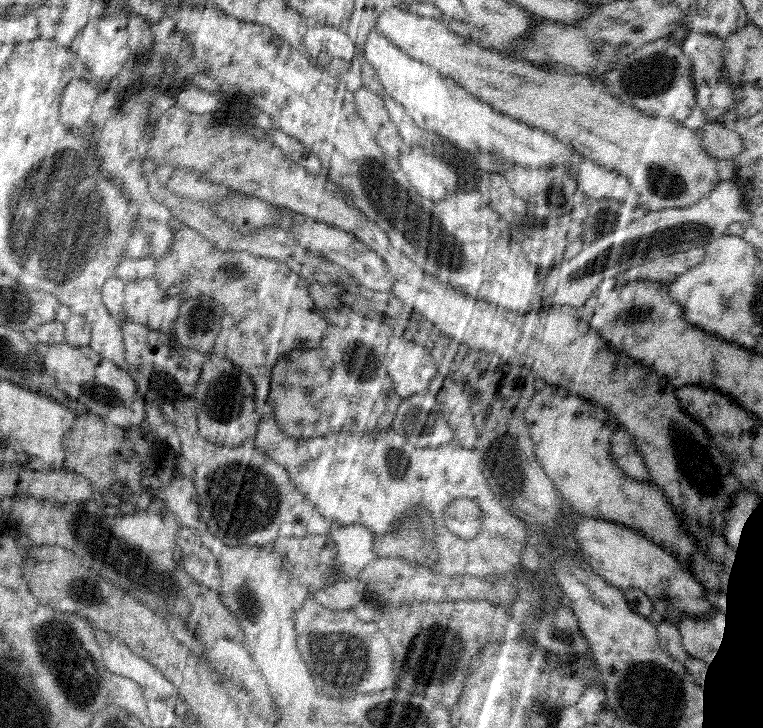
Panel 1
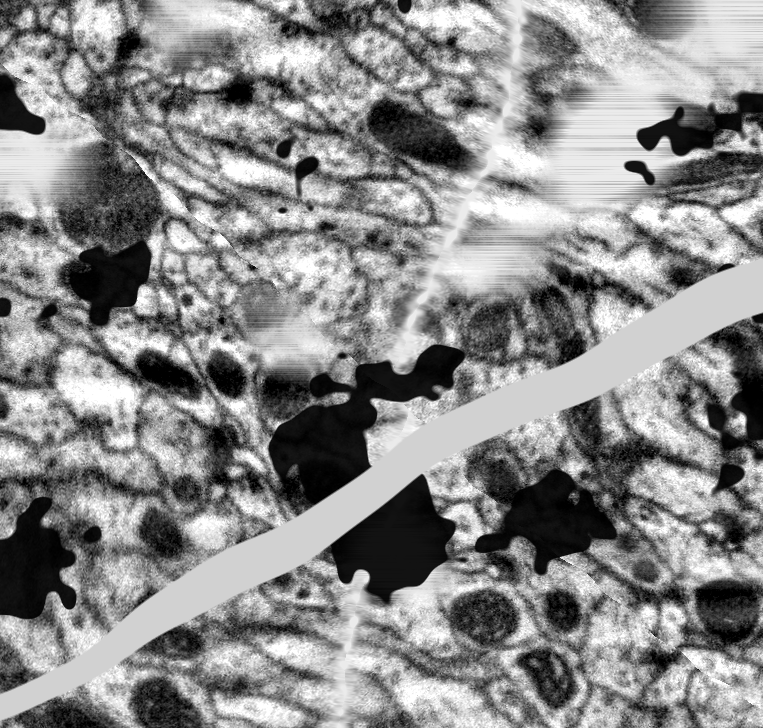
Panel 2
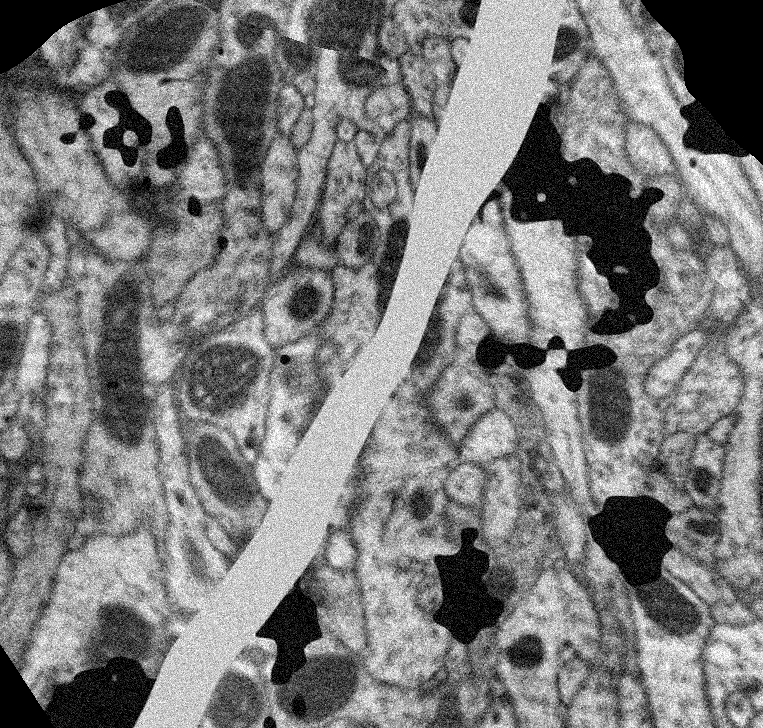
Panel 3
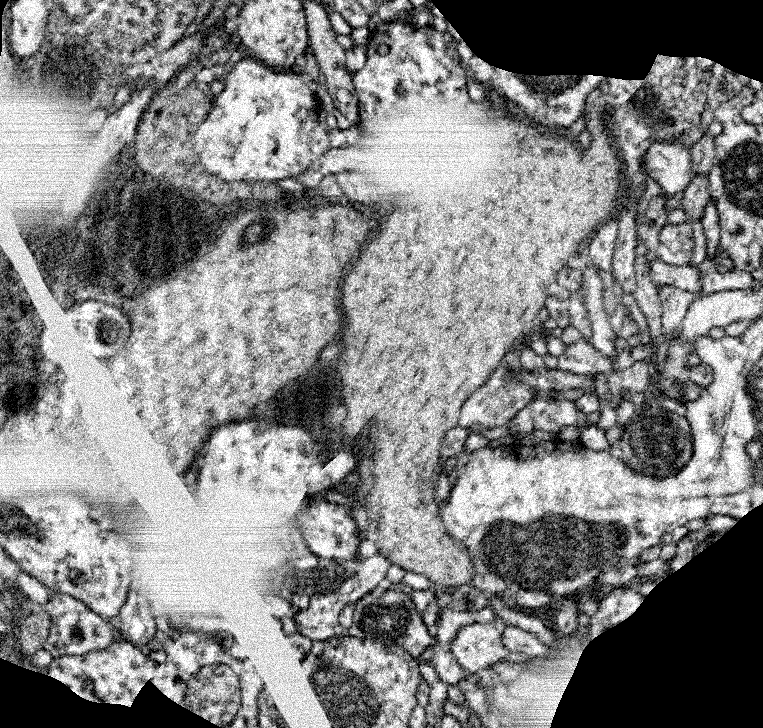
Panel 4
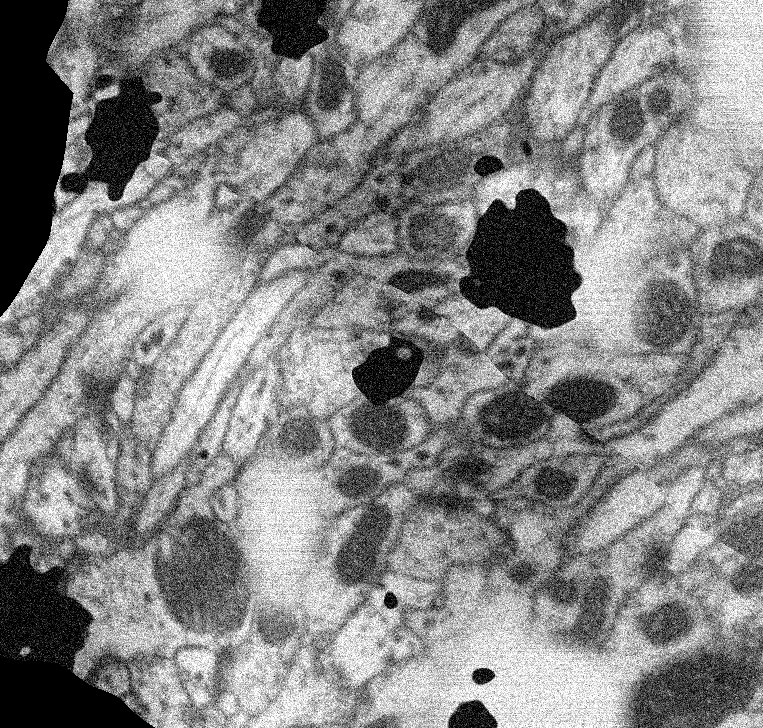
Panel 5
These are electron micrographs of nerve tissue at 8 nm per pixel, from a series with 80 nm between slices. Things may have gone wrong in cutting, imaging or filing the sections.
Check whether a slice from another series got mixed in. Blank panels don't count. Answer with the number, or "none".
4

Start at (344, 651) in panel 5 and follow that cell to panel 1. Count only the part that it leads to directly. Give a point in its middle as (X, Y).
(34, 423)

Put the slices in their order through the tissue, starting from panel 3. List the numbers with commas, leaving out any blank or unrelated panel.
3, 1, 2, 5

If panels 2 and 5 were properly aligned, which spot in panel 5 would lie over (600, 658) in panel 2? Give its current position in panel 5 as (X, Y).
(718, 204)

